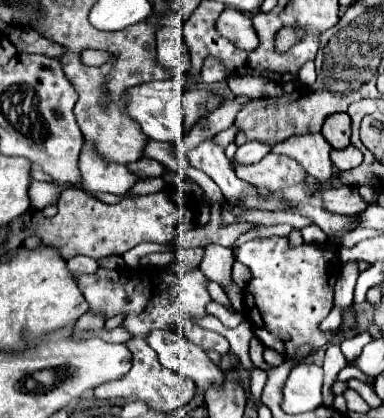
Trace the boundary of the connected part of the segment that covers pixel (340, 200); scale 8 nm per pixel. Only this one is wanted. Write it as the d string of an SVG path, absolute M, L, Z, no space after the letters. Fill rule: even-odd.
M322 187L320 191L320 199L322 199L322 207L330 213L340 213L340 215L352 215L358 209L362 209L362 205L368 205L360 195L358 189L354 187L338 187L338 189L328 189Z

